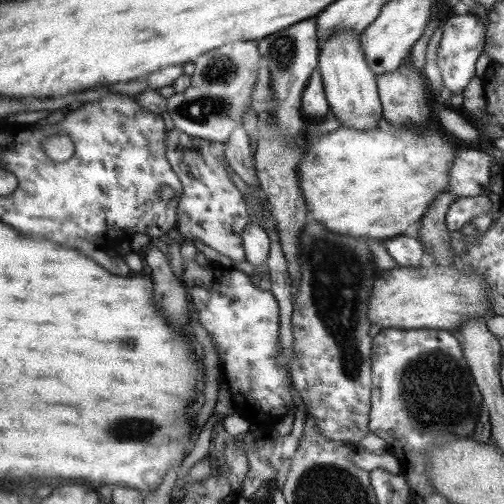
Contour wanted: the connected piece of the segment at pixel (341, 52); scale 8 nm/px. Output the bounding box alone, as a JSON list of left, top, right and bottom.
[318,30,383,131]

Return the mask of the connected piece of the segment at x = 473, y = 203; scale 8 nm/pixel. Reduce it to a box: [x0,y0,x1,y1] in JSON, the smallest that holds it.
[446,194,492,232]

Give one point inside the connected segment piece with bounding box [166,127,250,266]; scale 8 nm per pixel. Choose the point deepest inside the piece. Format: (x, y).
(211, 208)

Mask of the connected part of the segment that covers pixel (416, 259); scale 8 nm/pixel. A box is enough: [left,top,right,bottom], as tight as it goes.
[381,233,425,268]

